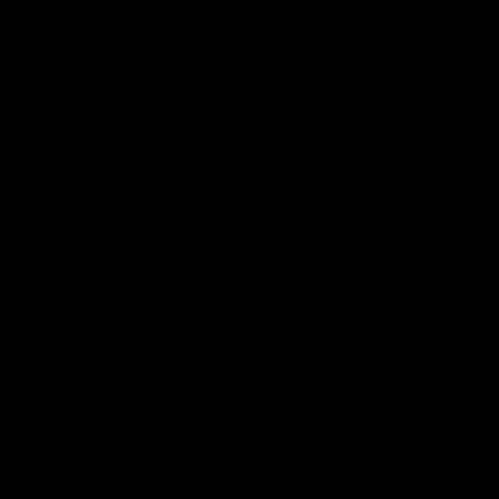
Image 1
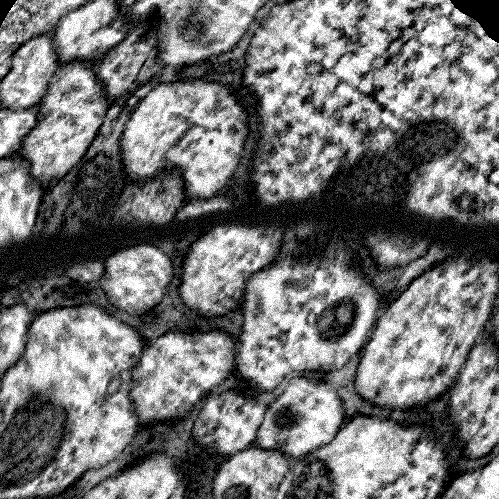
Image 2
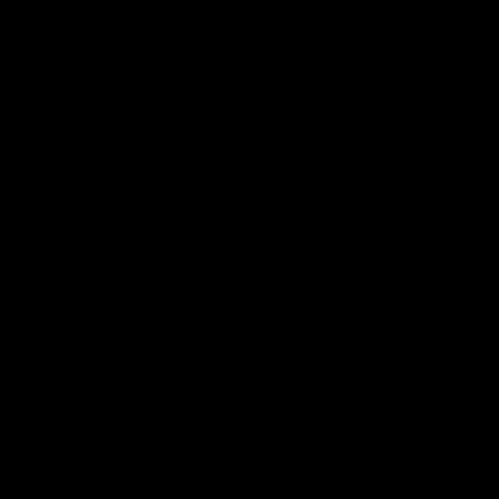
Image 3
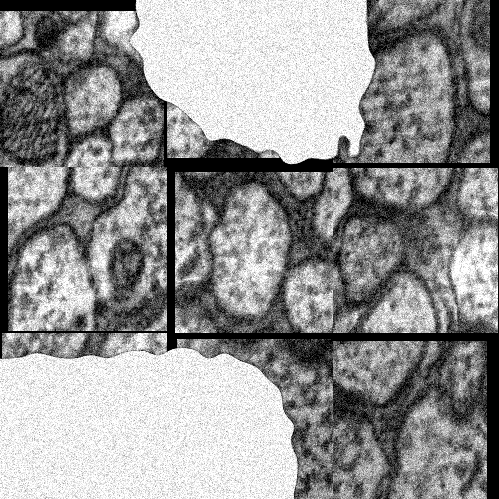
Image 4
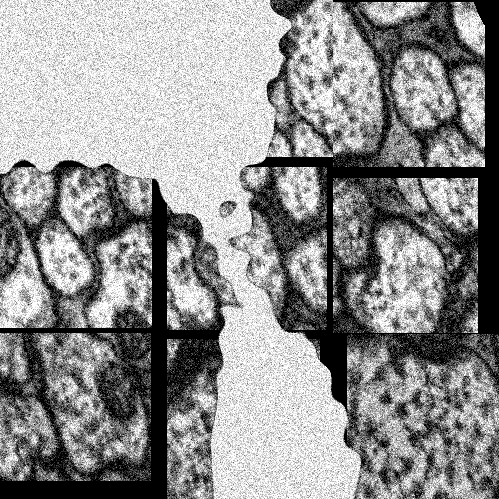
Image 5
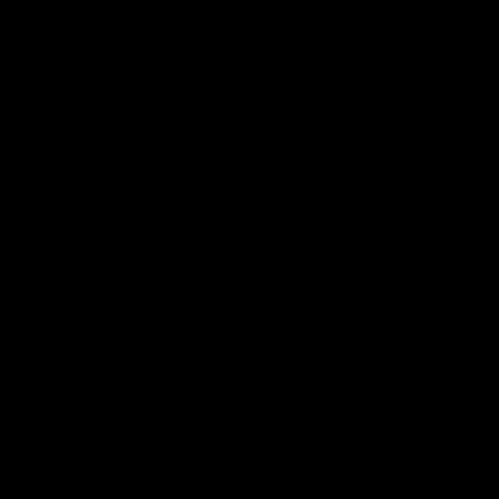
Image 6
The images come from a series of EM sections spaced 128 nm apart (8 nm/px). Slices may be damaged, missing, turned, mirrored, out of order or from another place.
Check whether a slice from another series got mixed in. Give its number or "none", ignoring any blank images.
none

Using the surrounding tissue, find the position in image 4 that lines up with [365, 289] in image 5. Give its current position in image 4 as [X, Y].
[344, 348]

